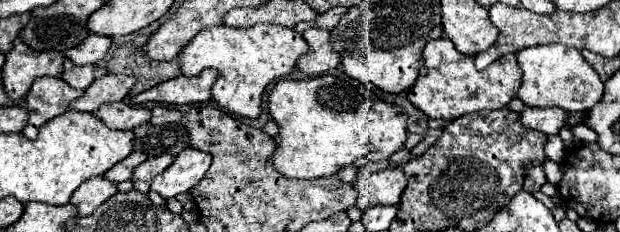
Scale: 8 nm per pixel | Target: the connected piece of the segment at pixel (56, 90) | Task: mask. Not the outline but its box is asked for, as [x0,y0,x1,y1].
[23,76,83,140]

